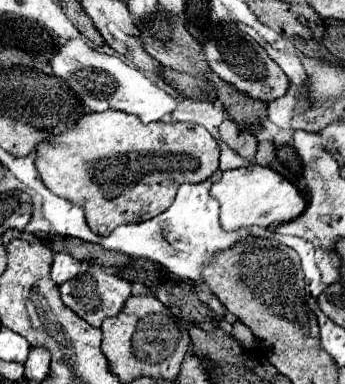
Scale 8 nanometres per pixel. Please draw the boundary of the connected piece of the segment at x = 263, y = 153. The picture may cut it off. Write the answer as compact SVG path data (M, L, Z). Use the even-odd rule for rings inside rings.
M260 142L258 152L256 152L256 164L270 164L274 160L276 154L276 146L272 142Z

